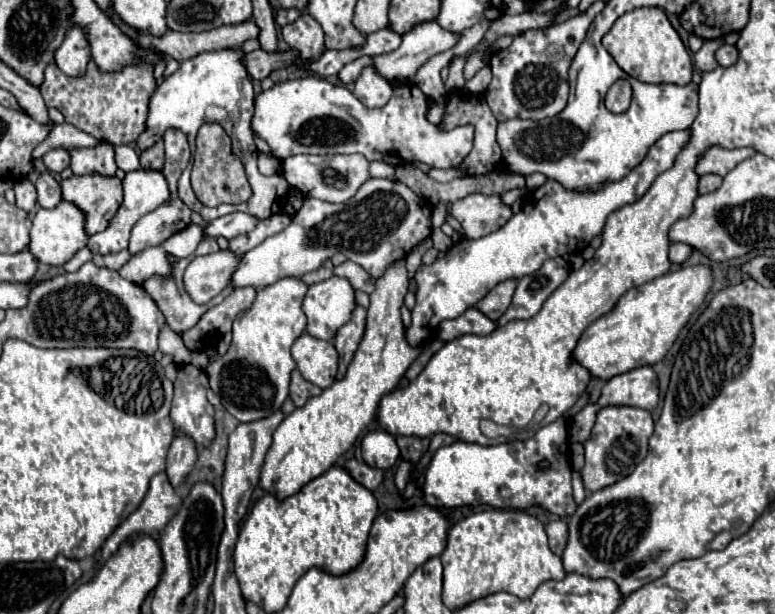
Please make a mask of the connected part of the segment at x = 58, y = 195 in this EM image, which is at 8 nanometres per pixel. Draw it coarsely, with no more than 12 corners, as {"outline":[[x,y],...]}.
{"outline":[[42,171],[36,179],[40,207],[62,201],[60,183]]}

